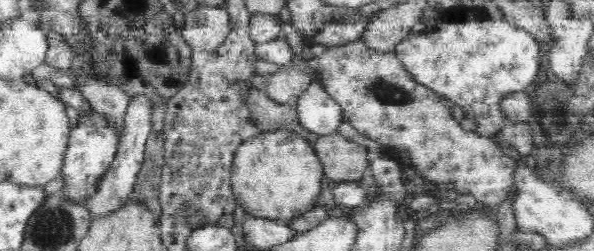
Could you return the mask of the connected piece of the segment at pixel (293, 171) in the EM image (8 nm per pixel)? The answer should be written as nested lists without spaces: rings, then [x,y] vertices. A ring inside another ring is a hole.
[[[287,127],[258,129],[237,145],[230,185],[236,202],[251,215],[284,221],[313,207],[325,175],[321,160],[300,132]]]

